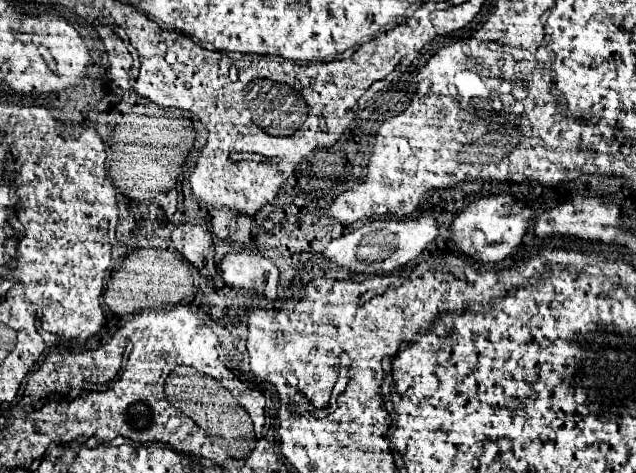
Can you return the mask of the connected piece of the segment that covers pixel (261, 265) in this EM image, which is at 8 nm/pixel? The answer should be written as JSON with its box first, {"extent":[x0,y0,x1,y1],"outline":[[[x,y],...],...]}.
{"extent":[219,251,279,301],"outline":[[[247,251],[227,253],[221,259],[219,269],[225,285],[255,289],[263,293],[269,301],[275,299],[279,271],[269,257],[261,253],[247,253]]]}

